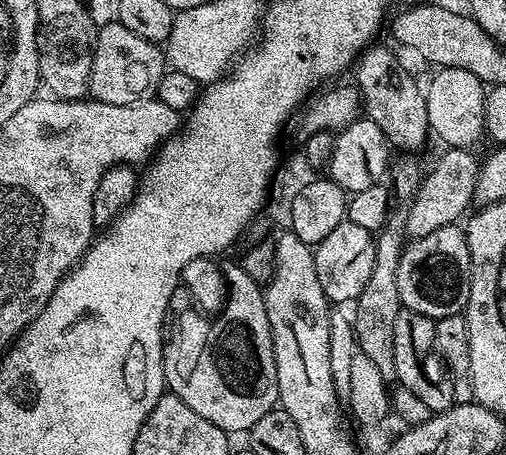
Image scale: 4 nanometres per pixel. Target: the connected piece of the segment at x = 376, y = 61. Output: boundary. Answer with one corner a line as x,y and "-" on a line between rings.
368,46
355,63
355,86
359,90
364,116
383,133
392,148
415,149
430,134
424,90
396,59
392,48

